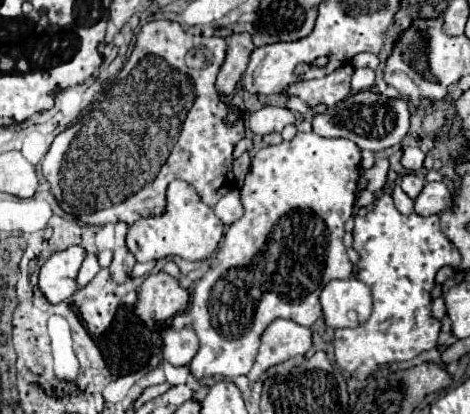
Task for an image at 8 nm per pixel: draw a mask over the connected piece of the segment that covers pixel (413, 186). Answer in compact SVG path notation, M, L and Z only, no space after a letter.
M406 174L406 176L402 178L400 186L402 186L402 190L414 200L414 198L418 198L418 194L420 194L422 188L424 188L424 178L418 176L418 174Z

